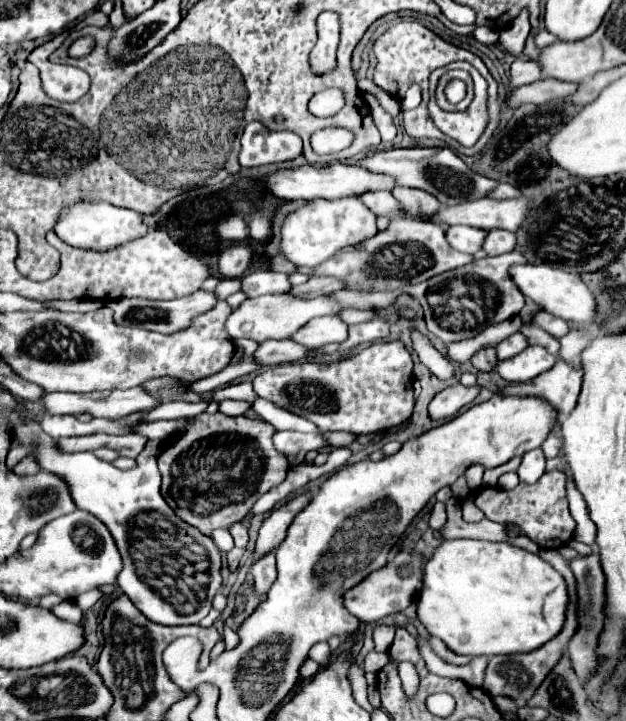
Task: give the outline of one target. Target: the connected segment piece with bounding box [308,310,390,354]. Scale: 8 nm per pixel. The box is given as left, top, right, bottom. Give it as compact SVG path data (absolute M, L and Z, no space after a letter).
M372 310L374 312L374 318L364 322L364 324L354 324L354 326L348 326L348 338L340 344L328 344L328 346L320 346L320 348L314 348L314 350L308 350L308 352L316 352L316 354L328 354L328 352L336 352L336 350L348 350L348 348L354 348L362 342L374 342L374 340L382 340L388 336L388 320L380 316L380 312Z

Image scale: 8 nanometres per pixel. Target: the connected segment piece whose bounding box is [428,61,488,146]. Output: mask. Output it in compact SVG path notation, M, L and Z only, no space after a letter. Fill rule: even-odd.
M454 62L443 68L434 70L429 77L430 100L428 110L432 122L450 138L460 142L462 146L472 146L480 134L486 128L488 114L486 114L486 80L481 74L468 62ZM451 69L463 69L467 71L474 83L474 100L464 112L454 112L442 110L436 103L435 91L437 79L445 72Z

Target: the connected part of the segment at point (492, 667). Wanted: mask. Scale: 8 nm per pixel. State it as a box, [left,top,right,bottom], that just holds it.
[482,606,576,702]

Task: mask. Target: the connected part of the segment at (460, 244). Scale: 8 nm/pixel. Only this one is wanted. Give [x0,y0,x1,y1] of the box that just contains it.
[446,226,486,254]

